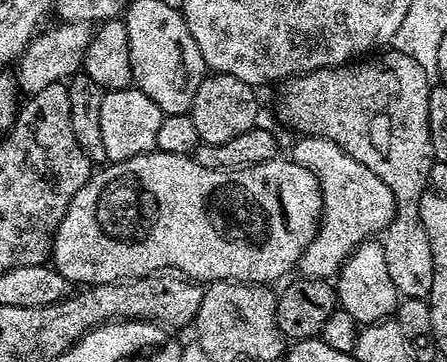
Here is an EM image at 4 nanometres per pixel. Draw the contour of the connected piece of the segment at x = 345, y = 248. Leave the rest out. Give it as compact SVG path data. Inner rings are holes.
M303 136L292 146L290 159L305 166L315 173L319 180L319 189L323 195L323 211L319 218L319 228L305 252L301 254L297 265L300 277L308 280L330 281L338 276L340 268L362 244L378 237L384 228L388 228L391 219L396 216L397 209L393 190L369 170L369 166L361 166L357 158L345 154L341 146L332 140L320 136Z

